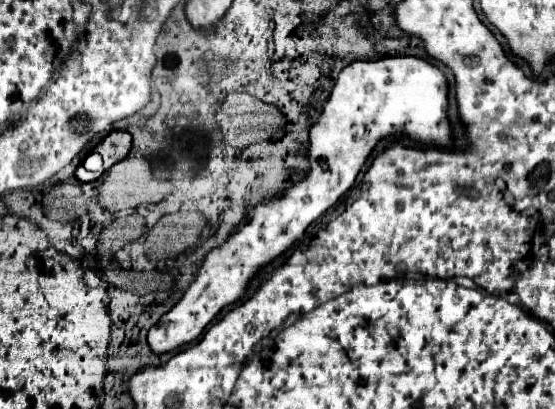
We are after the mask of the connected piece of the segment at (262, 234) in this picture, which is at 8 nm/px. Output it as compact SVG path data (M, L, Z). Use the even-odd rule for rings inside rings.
M387 56L379 58L373 62L351 62L345 66L333 86L331 96L327 98L323 106L323 114L319 122L313 124L309 136L311 136L311 146L309 146L309 174L305 180L297 182L295 186L287 188L285 196L281 198L271 198L265 204L255 206L247 220L241 222L237 232L231 234L231 238L219 246L213 248L199 274L197 280L189 286L187 294L165 314L161 316L159 324L153 326L147 334L147 342L151 352L163 354L163 352L173 352L177 348L183 348L185 344L191 344L197 340L207 324L225 308L235 304L245 296L245 290L249 282L257 276L257 272L279 258L283 252L287 252L307 230L307 226L317 220L325 210L329 210L355 182L359 170L363 168L365 160L369 154L375 150L375 146L391 136L407 136L411 142L423 144L423 146L435 146L435 148L447 148L453 144L453 128L447 116L449 110L449 82L443 74L443 70L419 56Z

